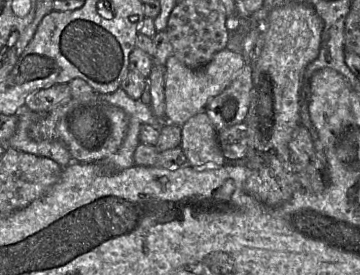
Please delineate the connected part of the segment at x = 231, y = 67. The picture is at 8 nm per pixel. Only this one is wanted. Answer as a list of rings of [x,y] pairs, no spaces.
[[[228,48],[217,52],[212,60],[199,69],[190,69],[171,55],[165,64],[165,119],[182,126],[191,117],[204,111],[208,102],[221,93],[245,66],[245,58]]]

